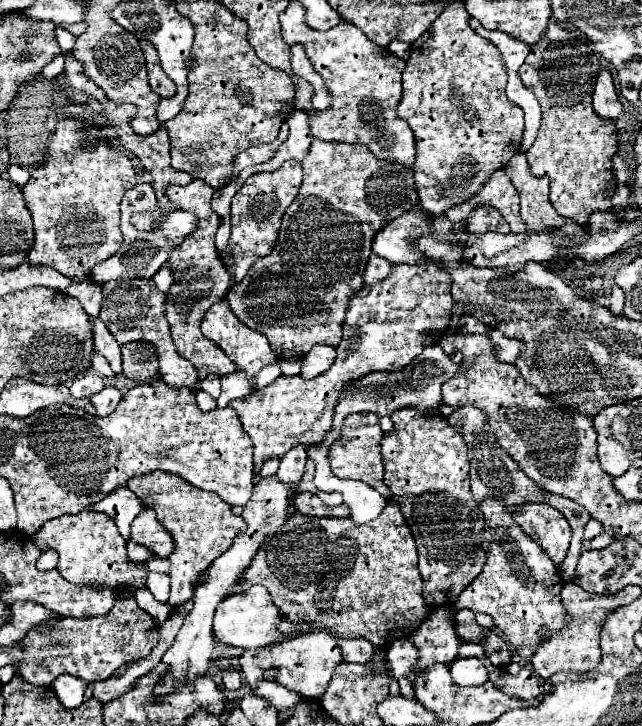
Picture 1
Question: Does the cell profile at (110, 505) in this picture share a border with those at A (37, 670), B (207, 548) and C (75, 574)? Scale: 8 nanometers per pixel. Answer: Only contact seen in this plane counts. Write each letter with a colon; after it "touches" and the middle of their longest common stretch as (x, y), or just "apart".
A: apart
B: touches (136, 495)
C: touches (114, 521)

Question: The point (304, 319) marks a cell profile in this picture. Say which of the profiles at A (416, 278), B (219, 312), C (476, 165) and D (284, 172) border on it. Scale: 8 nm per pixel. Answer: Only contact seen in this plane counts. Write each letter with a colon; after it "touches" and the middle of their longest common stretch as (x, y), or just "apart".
A: touches (345, 313)
B: touches (251, 328)
C: touches (415, 186)
D: touches (280, 224)

